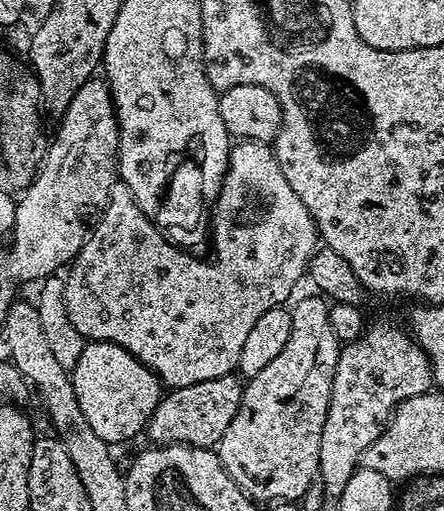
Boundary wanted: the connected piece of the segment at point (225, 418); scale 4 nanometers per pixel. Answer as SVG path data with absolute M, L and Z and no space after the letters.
M226 374L217 380L201 380L201 384L168 389L147 421L146 436L160 446L218 447L221 436L225 436L225 428L229 428L233 416L237 416L237 408L243 399L244 383L237 379L235 374Z

